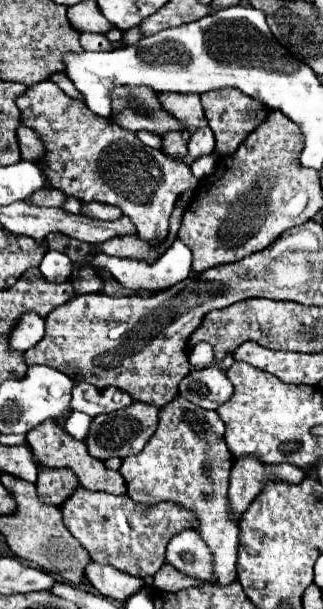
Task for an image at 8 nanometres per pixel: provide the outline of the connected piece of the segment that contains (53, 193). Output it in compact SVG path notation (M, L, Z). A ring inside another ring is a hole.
M43 188L39 192L33 192L29 198L25 198L27 202L31 204L39 204L39 206L53 206L53 208L59 208L63 202L65 202L65 194L55 190L55 188Z

